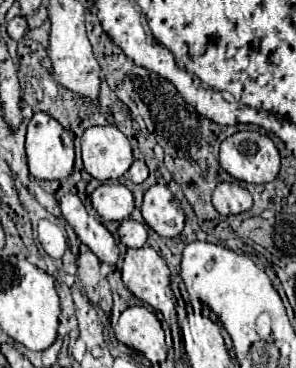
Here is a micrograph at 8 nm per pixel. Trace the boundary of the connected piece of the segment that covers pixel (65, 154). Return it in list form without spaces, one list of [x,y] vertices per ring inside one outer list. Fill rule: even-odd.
[[[36,112],[30,118],[28,130],[26,130],[26,158],[28,158],[28,168],[34,178],[62,180],[62,178],[68,178],[74,168],[74,142],[70,134],[60,126],[58,120],[54,120],[46,112]]]

